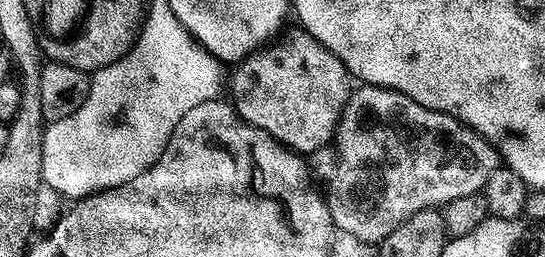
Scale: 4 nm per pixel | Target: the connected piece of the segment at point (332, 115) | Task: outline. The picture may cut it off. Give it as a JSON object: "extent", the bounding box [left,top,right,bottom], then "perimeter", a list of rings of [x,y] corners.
{"extent":[230,32,354,156],"perimeter":[[[299,32],[285,42],[271,45],[258,50],[251,57],[235,67],[232,74],[232,95],[230,101],[236,107],[243,122],[248,122],[254,128],[262,128],[274,140],[289,150],[295,150],[301,156],[309,156],[315,150],[331,143],[340,127],[340,117],[346,108],[354,89],[354,79],[348,73],[342,60],[334,56],[317,38],[307,32]]]}

